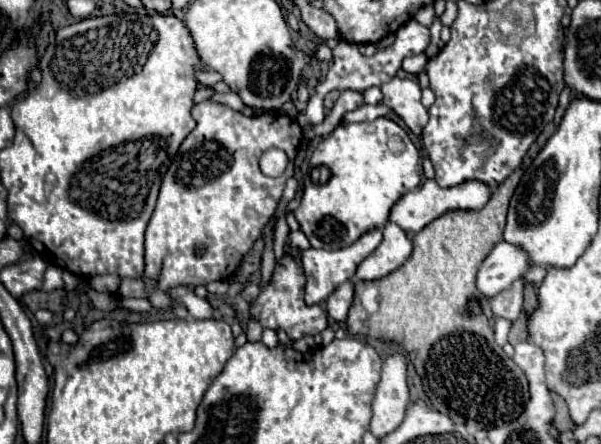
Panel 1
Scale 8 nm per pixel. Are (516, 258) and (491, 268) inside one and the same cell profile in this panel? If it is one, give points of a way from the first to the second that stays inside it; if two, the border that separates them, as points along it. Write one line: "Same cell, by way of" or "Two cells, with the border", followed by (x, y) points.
Same cell, by way of (504, 268)

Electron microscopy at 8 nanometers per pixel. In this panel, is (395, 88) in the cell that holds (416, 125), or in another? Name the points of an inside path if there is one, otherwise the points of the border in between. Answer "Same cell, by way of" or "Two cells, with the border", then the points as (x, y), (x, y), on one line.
Same cell, by way of (413, 117)

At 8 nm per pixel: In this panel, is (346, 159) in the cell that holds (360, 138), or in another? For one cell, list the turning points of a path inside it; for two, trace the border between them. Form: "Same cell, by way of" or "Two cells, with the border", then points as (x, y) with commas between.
Same cell, by way of (347, 146)

